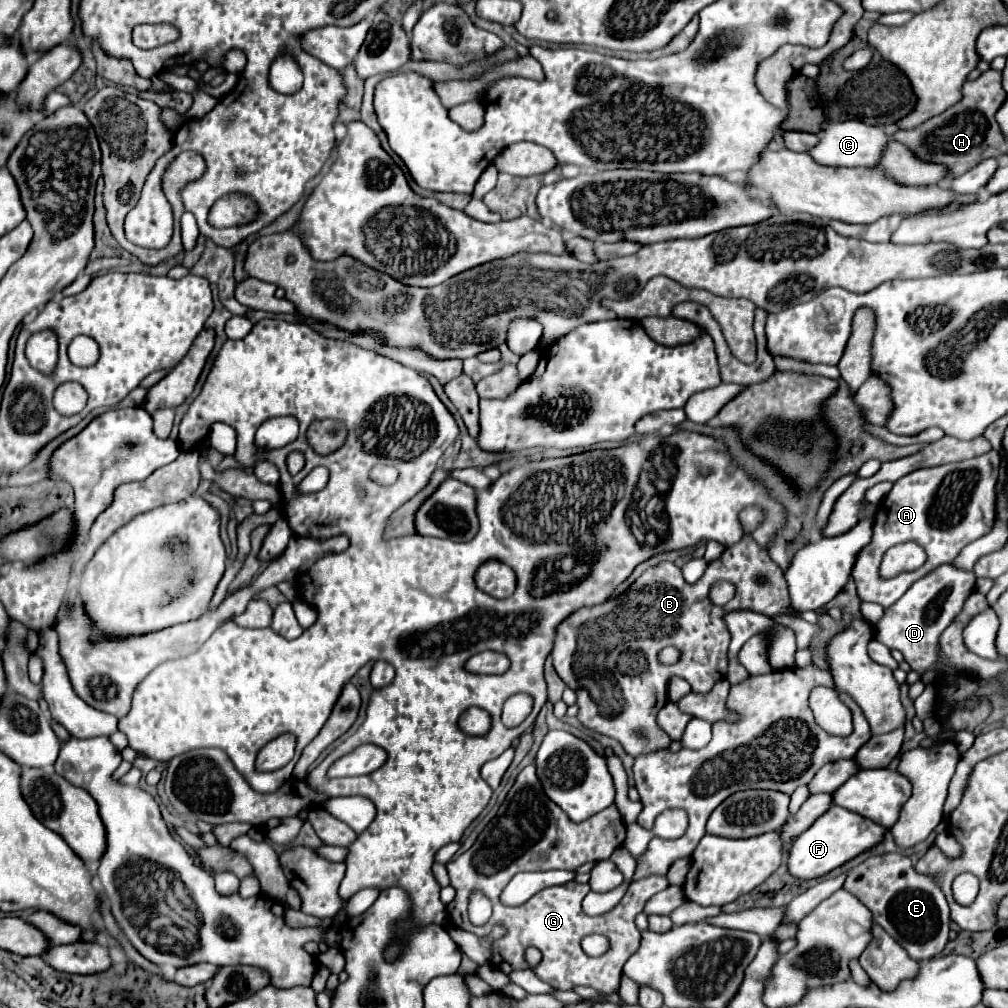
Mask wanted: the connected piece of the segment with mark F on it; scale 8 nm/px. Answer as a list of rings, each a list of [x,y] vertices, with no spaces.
[[[832,805],[812,827],[808,827],[796,839],[792,851],[788,853],[788,869],[798,879],[822,877],[822,875],[842,867],[850,859],[858,857],[860,853],[880,845],[888,831],[890,829],[884,825],[868,821],[866,817],[856,817],[856,813],[850,813],[848,809],[840,809],[838,805]]]

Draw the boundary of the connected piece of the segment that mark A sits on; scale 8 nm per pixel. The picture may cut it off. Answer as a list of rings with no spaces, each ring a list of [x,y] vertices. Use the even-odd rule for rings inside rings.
[[[992,449],[990,453],[974,459],[930,469],[918,469],[898,479],[890,493],[882,499],[874,515],[872,543],[862,549],[852,571],[860,601],[872,601],[882,607],[894,605],[914,581],[934,571],[938,565],[952,563],[954,557],[962,551],[962,547],[990,533],[994,527],[994,487],[998,479],[998,465],[1000,453]],[[906,541],[914,541],[924,547],[928,555],[926,563],[916,571],[900,573],[892,579],[882,579],[878,569],[884,553],[890,547]]]

